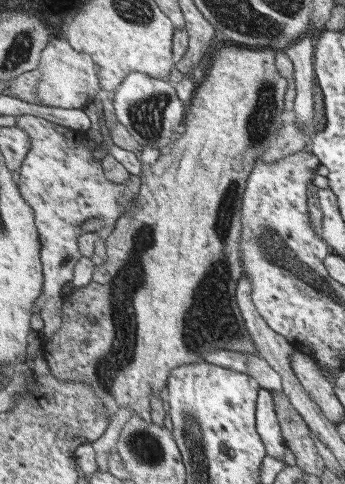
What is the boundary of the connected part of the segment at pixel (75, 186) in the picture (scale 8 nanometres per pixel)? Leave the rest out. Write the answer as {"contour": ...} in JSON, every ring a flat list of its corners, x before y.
{"contour":[[23,115,16,118,16,125,26,130,31,136,32,150,25,158,20,172,19,189,23,197,35,210,35,223,42,238,43,267,45,285,43,294,46,298,40,314,46,321,40,331,43,339,50,338,61,325,61,305,64,286,74,280,74,268,83,254,79,238,83,235,83,225,92,219,104,219,106,222,118,221,123,216,121,204,129,204,142,190,140,175,130,176,125,184,110,182,104,174,104,166,98,160,84,162,86,158,76,158,78,142,74,129,49,121,35,115]]}

